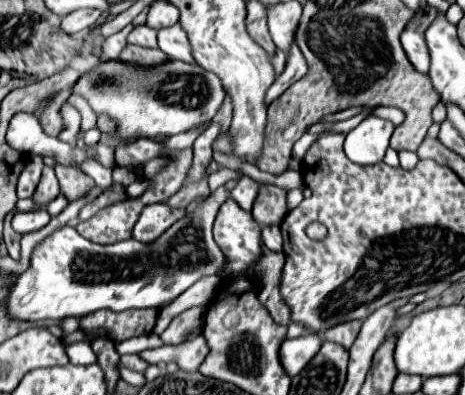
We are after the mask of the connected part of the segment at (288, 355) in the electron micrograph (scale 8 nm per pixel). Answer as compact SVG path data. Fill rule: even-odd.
M308 332L294 340L286 340L278 350L280 364L286 370L286 374L296 376L310 362L310 358L314 358L320 346L322 346L322 338L318 334L308 334Z

